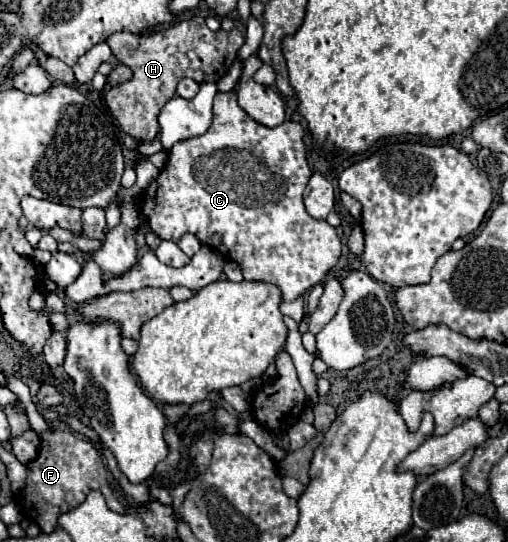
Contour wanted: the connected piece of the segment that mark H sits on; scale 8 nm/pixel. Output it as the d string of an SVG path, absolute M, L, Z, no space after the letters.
M193 16L153 34L117 32L107 40L107 44L115 58L133 70L133 78L121 86L113 86L105 94L105 102L119 126L141 142L153 140L159 134L157 116L163 104L175 96L175 88L181 78L193 78L195 82L203 84L219 82L229 72L239 48L243 46L243 34L237 28L231 32L211 32L205 24L205 18Z

